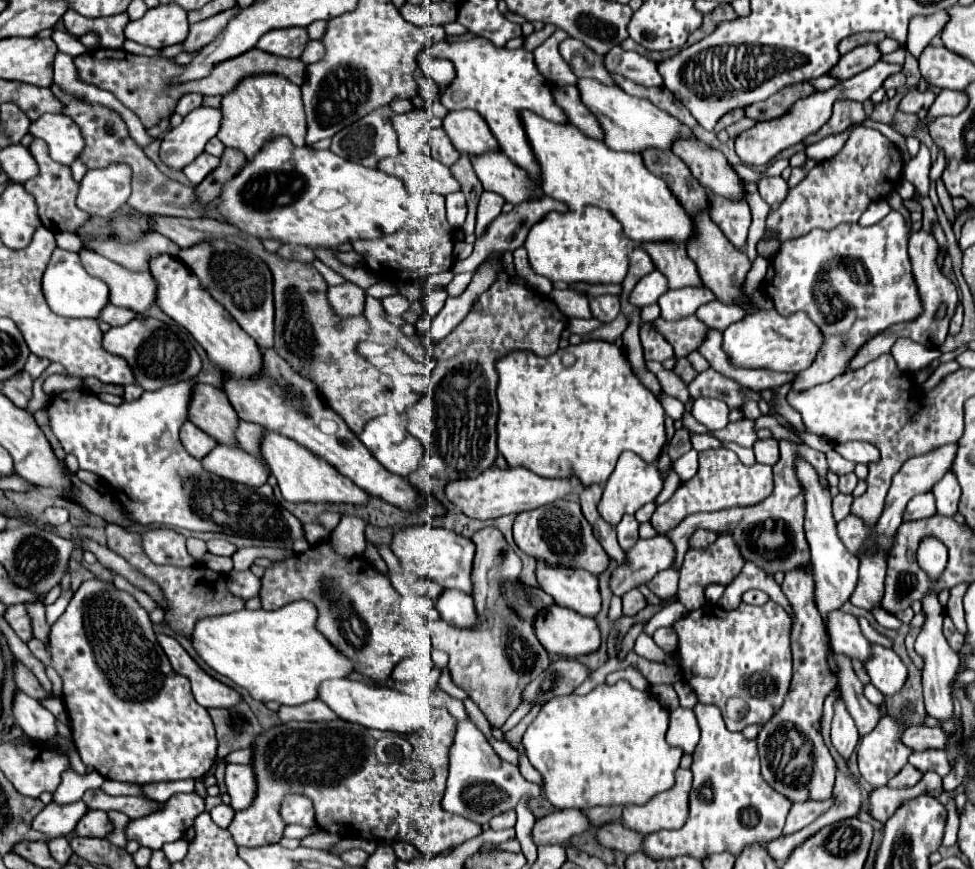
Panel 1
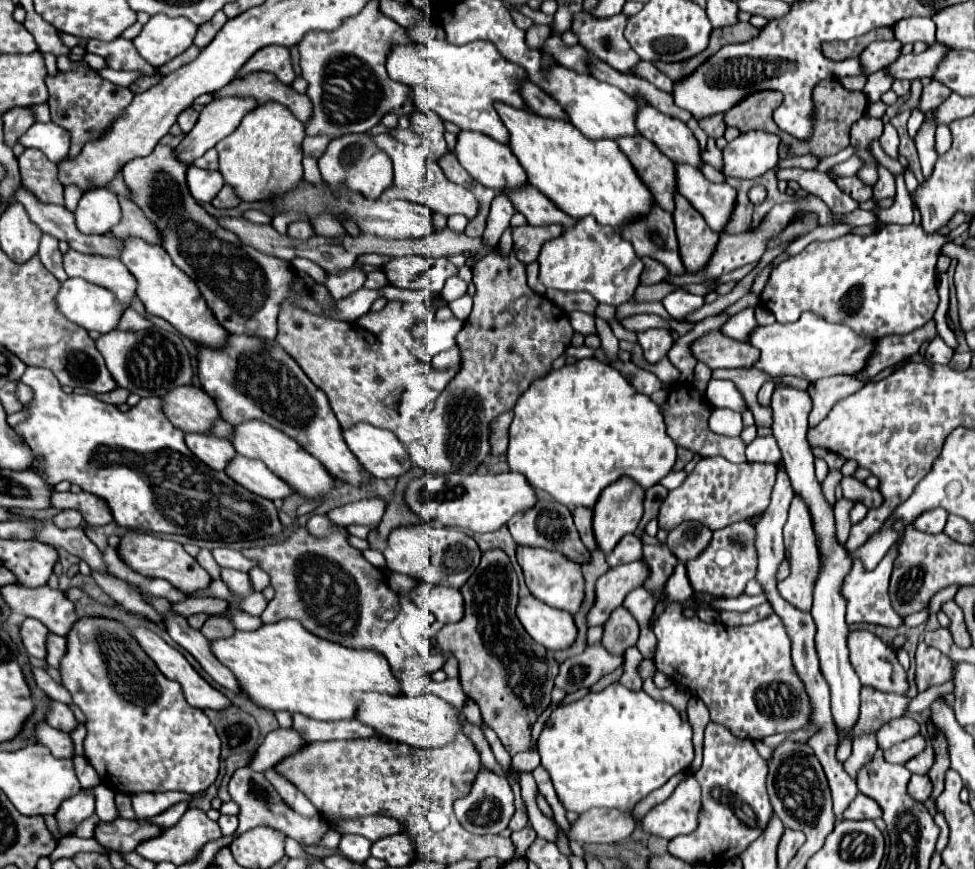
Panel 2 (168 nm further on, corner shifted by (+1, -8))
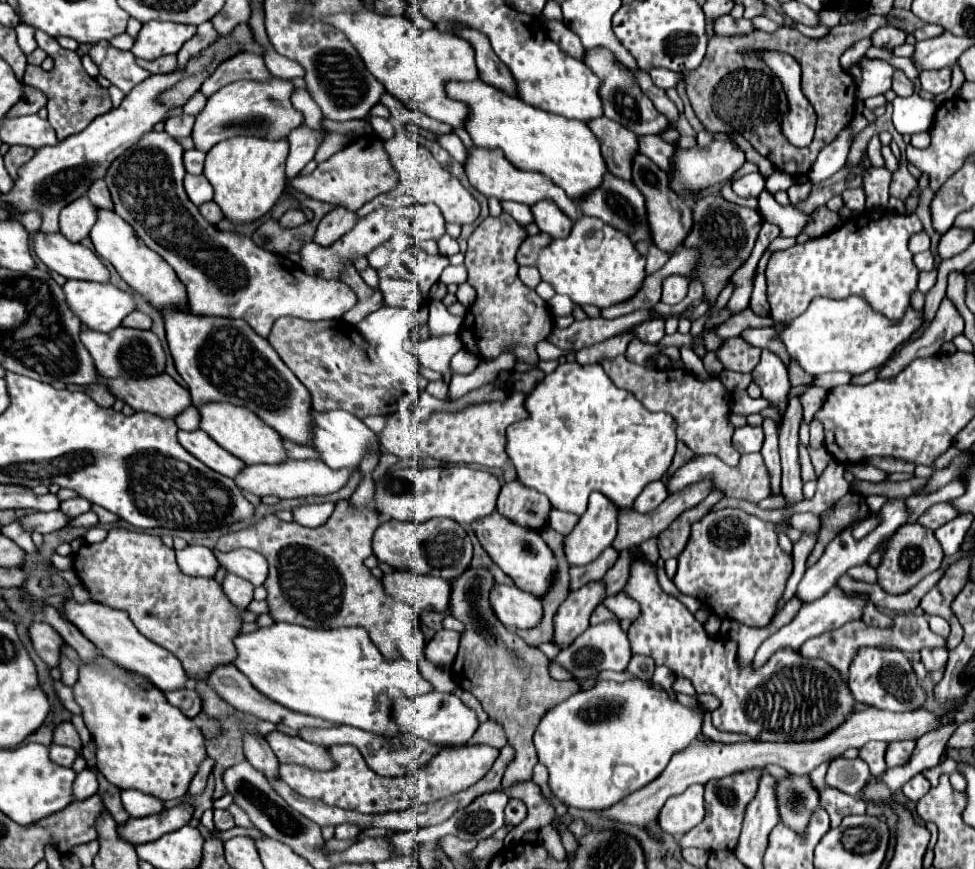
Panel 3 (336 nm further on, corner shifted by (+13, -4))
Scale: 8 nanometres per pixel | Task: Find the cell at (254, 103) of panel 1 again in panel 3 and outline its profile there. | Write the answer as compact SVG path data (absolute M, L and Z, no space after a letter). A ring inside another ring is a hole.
M230 137L216 143L206 153L204 175L214 187L214 201L234 223L250 223L272 209L286 187L284 163L288 157L288 141L268 141L262 137Z

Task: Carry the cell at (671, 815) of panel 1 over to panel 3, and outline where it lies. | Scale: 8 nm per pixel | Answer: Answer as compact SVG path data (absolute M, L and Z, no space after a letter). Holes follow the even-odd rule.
M690 785L682 795L670 797L658 813L658 825L662 831L682 837L704 819L704 787Z

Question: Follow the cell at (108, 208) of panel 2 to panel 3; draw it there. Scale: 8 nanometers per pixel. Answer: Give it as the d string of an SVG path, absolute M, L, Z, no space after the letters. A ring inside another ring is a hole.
M86 195L68 203L68 207L64 207L60 213L60 233L74 243L82 241L96 223L96 213L98 209Z

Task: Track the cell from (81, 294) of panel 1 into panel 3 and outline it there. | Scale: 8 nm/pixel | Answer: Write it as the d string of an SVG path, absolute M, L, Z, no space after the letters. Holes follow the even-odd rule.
M68 279L62 289L72 313L94 331L108 333L116 329L122 319L136 309L132 295L116 289L112 283Z

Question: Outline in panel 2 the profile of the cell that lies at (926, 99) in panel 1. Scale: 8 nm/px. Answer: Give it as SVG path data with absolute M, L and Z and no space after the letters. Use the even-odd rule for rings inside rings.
M932 81L930 85L926 85L924 87L924 93L922 93L922 99L920 99L920 111L924 113L924 111L928 111L928 109L936 109L942 101L946 101L948 97L950 97L950 89L944 85L944 83L940 83L940 81Z

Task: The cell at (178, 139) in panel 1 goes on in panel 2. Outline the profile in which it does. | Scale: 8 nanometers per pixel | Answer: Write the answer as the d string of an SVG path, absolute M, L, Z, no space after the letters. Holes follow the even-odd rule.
M222 97L218 101L208 103L194 129L184 137L184 141L176 147L176 153L188 165L194 159L202 157L208 149L212 149L218 141L222 141L228 133L232 133L244 115L252 113L260 103L252 97Z

